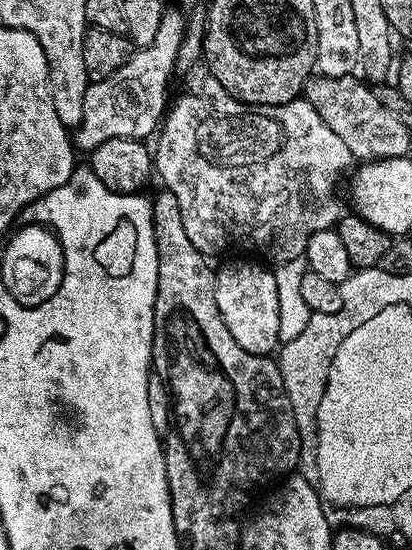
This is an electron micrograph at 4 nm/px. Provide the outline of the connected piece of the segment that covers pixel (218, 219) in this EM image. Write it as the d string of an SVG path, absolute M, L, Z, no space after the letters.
M208 75L202 77L201 86L194 93L183 94L181 101L175 102L174 105L172 102L156 138L157 149L155 145L156 176L161 176L160 184L169 189L171 195L175 195L176 201L179 202L179 215L183 215L183 231L187 231L187 239L191 239L191 243L195 243L195 247L206 255L238 249L241 252L238 254L248 255L265 263L280 263L304 257L307 239L311 239L315 231L334 228L343 216L341 201L337 198L337 184L349 168L348 173L354 168L355 159L351 151L347 151L343 139L339 139L339 135L335 135L335 131L331 131L331 127L327 127L327 123L319 119L319 111L315 111L315 107L311 107L311 103L303 99L288 101L282 105L247 105L229 94L215 78Z

